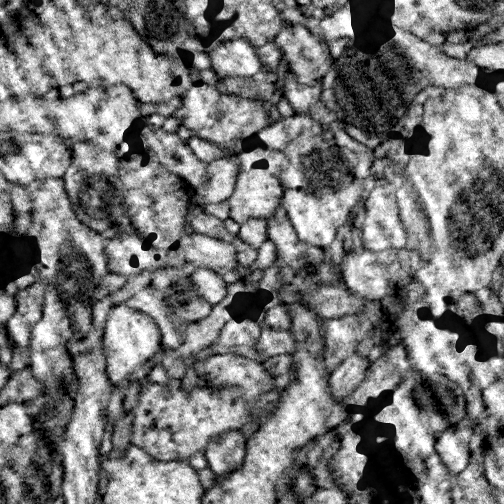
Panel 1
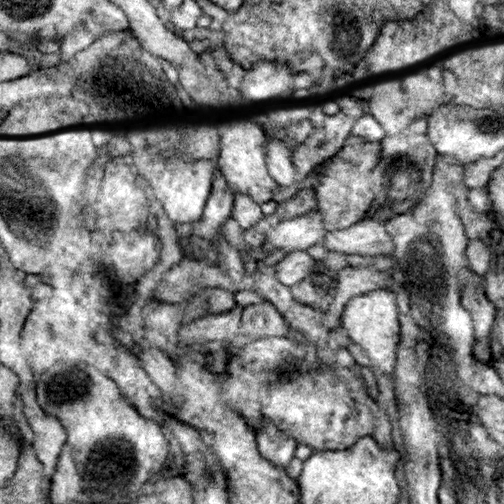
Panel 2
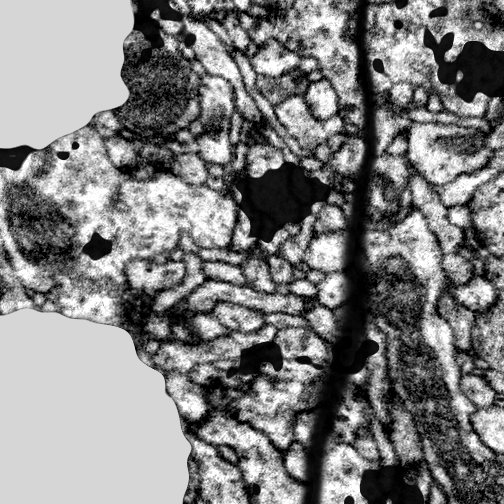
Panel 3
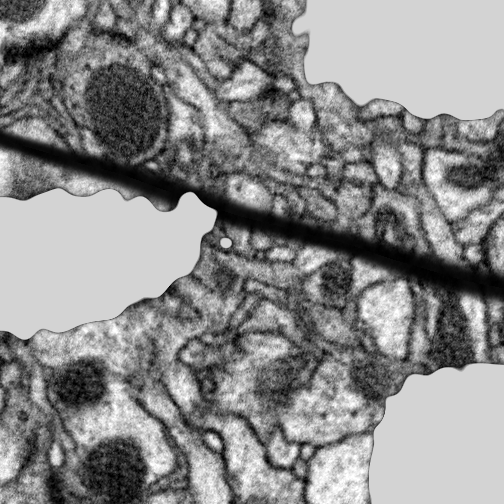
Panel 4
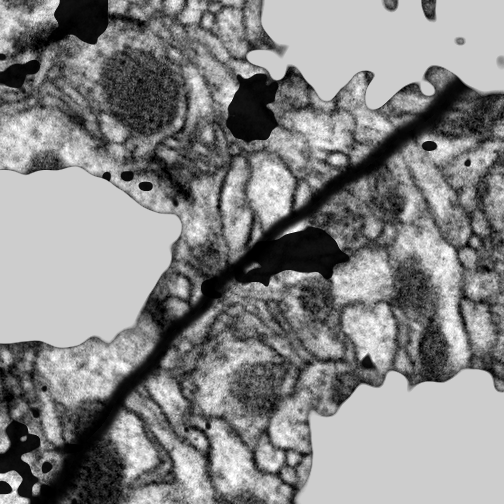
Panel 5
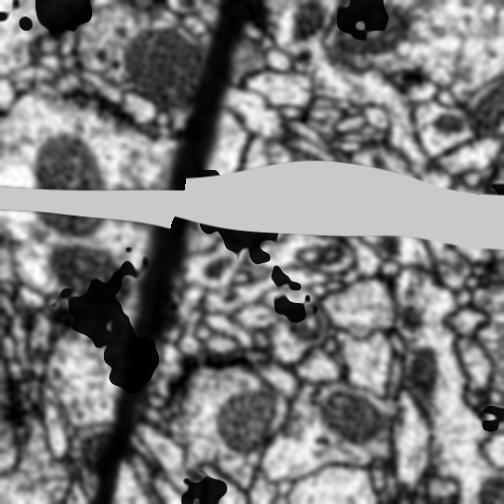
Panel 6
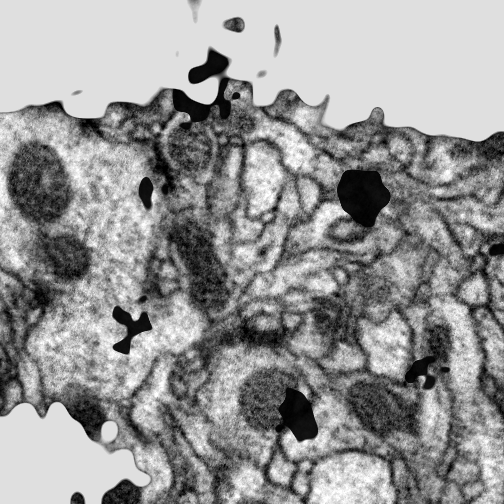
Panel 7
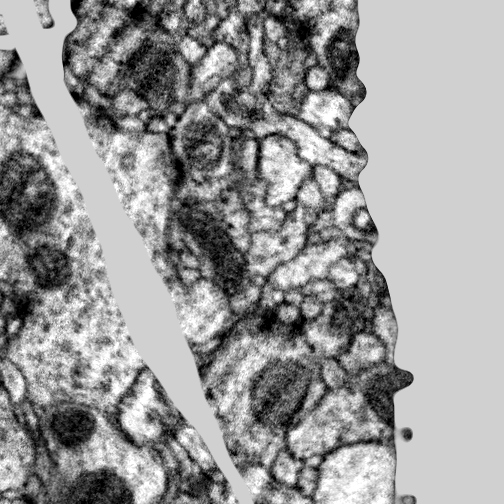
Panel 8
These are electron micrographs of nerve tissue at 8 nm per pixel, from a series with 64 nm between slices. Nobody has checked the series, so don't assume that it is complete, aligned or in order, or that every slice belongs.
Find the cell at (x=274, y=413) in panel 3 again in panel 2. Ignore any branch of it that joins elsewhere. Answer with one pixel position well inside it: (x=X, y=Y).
(x=268, y=360)

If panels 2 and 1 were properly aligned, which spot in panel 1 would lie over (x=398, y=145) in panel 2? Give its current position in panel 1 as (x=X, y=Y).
(x=102, y=165)

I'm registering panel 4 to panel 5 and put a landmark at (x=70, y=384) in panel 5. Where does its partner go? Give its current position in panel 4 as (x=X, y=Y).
(x=62, y=349)

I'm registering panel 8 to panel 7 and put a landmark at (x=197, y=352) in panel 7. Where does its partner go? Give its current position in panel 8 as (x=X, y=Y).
(x=217, y=342)

